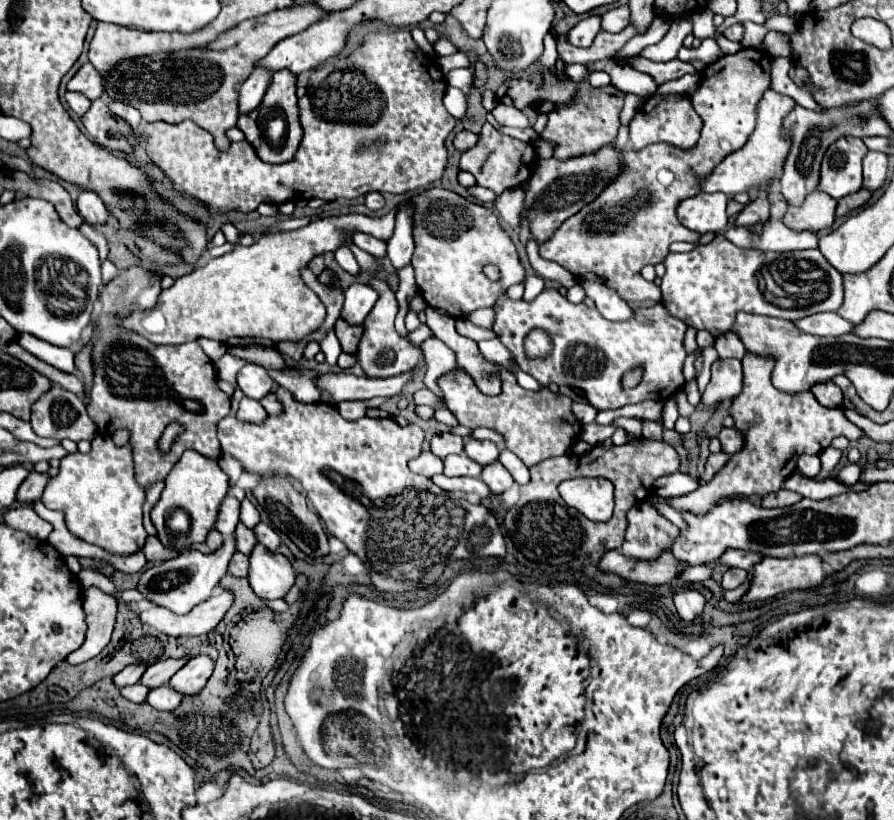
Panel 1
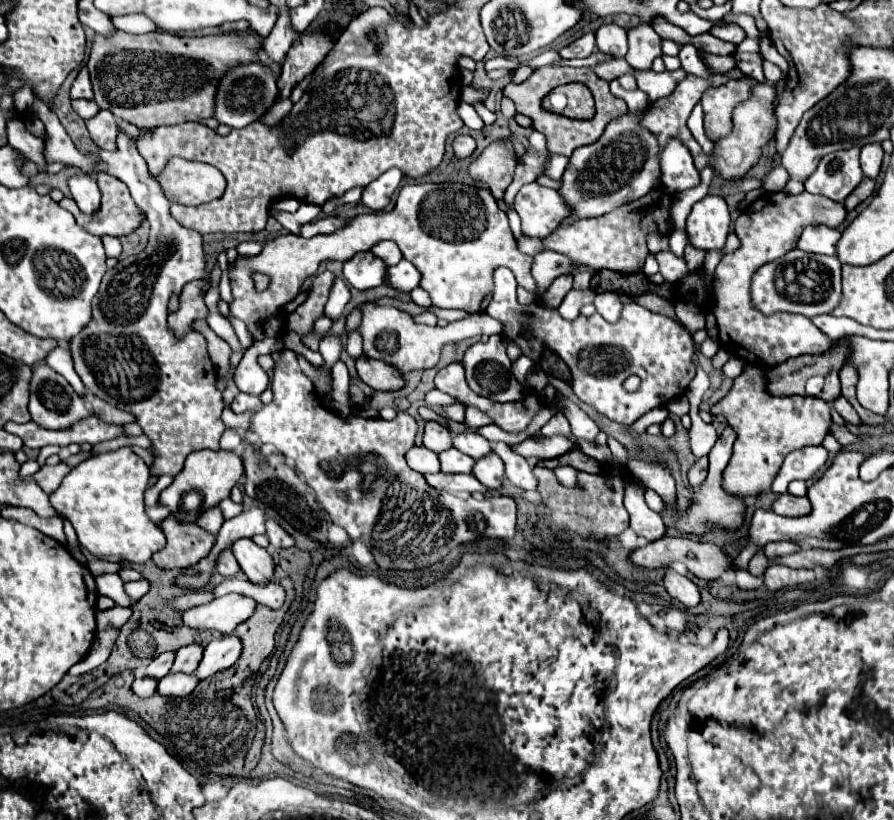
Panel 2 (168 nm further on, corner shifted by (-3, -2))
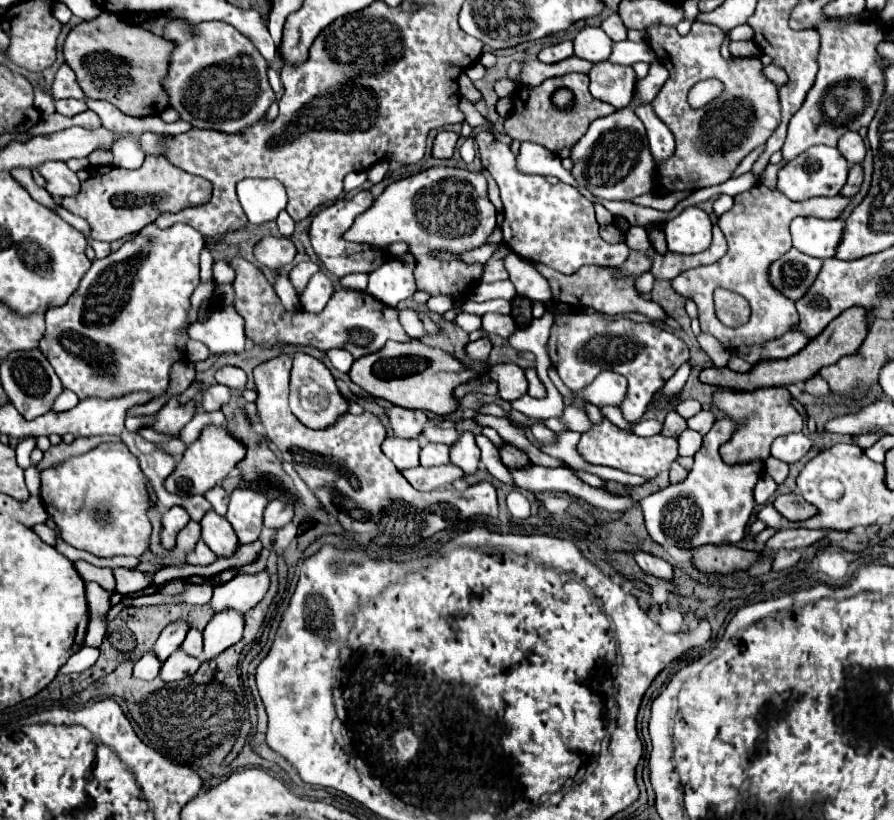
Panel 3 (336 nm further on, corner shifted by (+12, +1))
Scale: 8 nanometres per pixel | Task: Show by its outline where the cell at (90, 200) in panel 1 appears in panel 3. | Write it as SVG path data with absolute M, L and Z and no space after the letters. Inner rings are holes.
M48 161L38 167L46 179L46 191L52 197L74 197L80 191L80 181L74 171L66 167L64 161Z

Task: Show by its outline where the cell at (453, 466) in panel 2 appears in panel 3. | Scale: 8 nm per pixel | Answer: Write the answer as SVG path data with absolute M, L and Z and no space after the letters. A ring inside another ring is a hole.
M424 443L420 453L420 465L422 467L436 467L436 465L448 465L450 463L450 447L442 443Z

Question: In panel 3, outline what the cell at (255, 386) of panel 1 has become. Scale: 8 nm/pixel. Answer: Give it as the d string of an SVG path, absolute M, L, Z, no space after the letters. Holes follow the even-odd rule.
M222 365L216 371L216 381L220 385L230 387L232 391L242 391L244 385L246 385L246 373L240 367L234 367L234 365Z

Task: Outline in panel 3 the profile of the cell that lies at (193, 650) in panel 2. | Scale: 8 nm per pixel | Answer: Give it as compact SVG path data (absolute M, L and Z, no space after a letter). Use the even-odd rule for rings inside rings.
M190 629L188 637L184 639L184 645L180 645L180 651L188 653L192 657L200 657L202 655L202 631Z

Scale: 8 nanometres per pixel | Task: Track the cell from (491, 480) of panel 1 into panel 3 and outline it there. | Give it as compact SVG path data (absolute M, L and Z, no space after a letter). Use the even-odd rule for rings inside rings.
M462 433L460 439L452 445L450 449L450 461L460 467L466 475L472 475L478 471L478 463L480 463L480 449L474 441L472 433Z

